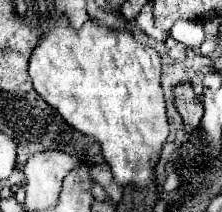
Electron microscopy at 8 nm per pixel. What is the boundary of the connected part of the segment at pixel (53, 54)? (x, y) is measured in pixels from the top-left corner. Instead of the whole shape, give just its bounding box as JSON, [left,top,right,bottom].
[28,20,168,190]

